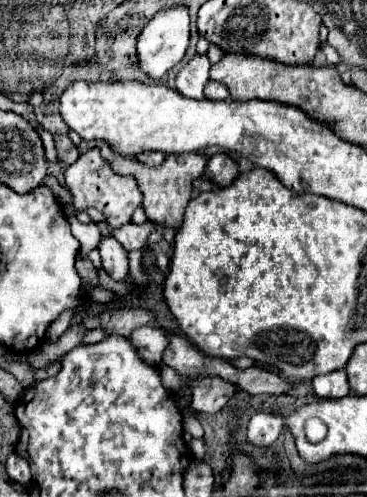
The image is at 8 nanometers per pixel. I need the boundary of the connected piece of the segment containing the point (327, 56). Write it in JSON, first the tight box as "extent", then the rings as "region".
{"extent":[320,41,341,65],"region":[[[327,41],[321,43],[320,51],[324,58],[324,59],[321,59],[321,63],[326,65],[328,64],[337,65],[340,63],[341,58],[339,54],[336,52],[336,50],[332,46],[328,44]]]}

